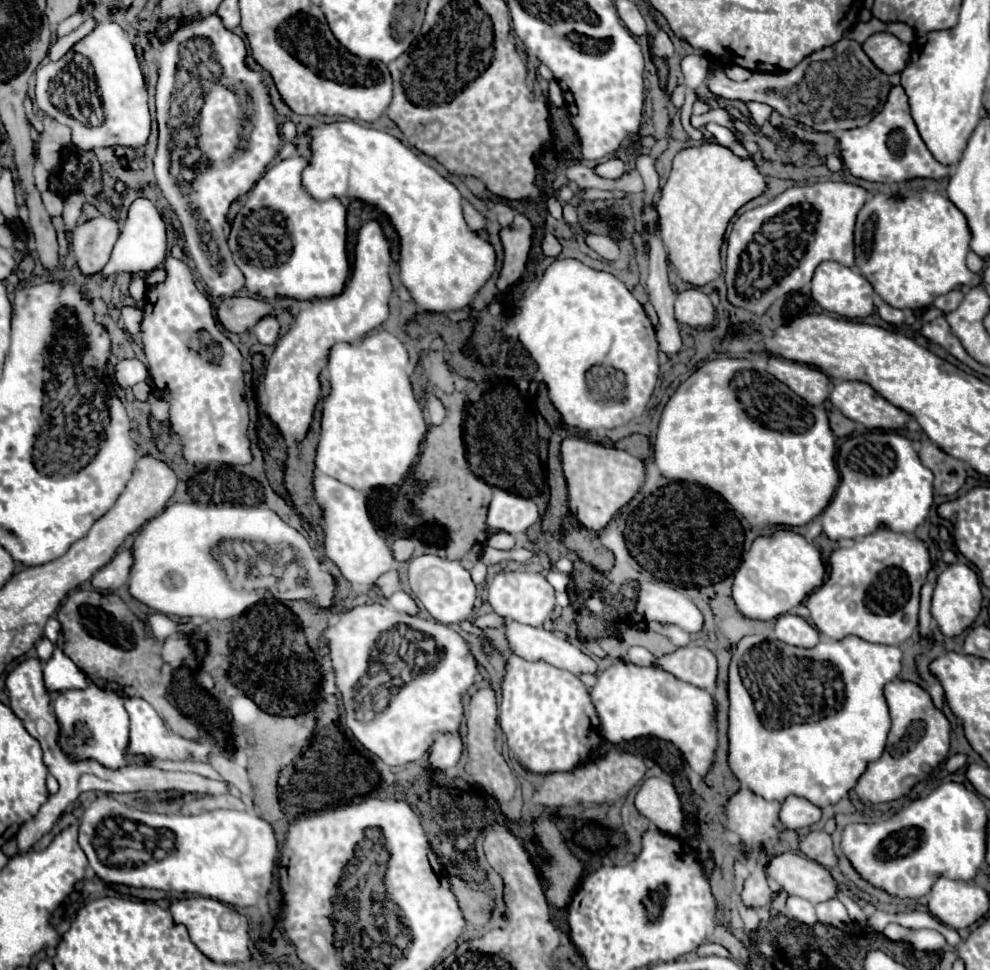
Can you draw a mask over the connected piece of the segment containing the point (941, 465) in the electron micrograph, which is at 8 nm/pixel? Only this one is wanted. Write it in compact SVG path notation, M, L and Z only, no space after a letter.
M927 437L921 439L921 451L919 457L923 465L927 465L935 475L935 491L941 495L953 495L957 493L965 483L965 465L963 461L947 455L941 451L935 443L931 443Z

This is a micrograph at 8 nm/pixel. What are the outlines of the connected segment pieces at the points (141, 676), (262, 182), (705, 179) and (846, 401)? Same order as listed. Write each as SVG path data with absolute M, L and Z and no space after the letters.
M79 589L65 599L63 607L57 613L65 639L63 653L99 687L117 691L123 697L143 695L143 699L155 707L155 711L167 721L167 725L175 729L175 733L181 733L189 739L199 737L197 727L187 717L183 717L165 697L165 685L161 685L163 661L159 655L159 645L149 639L145 623L129 609L129 605L123 603L119 595L109 593L105 597L99 597L99 593L101 591L95 589Z
M289 157L281 159L273 165L257 183L255 189L249 191L249 199L243 209L237 213L233 221L233 229L229 235L229 247L233 253L235 265L245 275L245 287L261 295L265 299L273 297L289 297L289 299L323 299L335 297L345 287L349 277L349 259L347 259L347 225L345 225L345 205L341 199L317 201L311 197L303 183L301 173L305 171L309 159L307 157Z
M705 141L695 147L685 147L675 155L671 175L665 187L661 189L661 197L657 201L657 211L659 211L663 245L667 247L671 265L677 269L683 281L693 283L695 287L703 287L705 283L723 275L721 247L723 247L727 225L745 203L763 195L765 189L767 189L767 179L765 175L759 173L755 161L751 157L737 157L731 149L725 149L719 143Z
M861 381L835 383L829 399L845 417L863 423L867 429L897 431L911 421L909 413L891 405L871 385Z

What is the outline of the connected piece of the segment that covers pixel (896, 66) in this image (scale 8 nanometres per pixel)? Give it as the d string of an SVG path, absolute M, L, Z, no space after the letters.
M887 31L873 33L861 47L875 67L887 75L901 71L909 63L911 47Z

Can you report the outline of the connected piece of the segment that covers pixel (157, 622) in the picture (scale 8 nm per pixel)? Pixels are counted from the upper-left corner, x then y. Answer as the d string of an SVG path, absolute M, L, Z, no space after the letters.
M155 613L149 617L149 625L153 629L153 635L159 643L163 643L163 639L167 639L169 635L177 633L177 631L185 631L185 633L191 633L195 629L195 625L191 623L185 623L185 625L177 625L173 623L167 615L161 615L161 613Z

